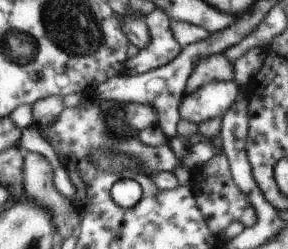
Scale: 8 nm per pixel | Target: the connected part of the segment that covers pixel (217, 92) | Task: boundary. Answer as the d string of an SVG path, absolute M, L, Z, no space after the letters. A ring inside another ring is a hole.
M213 81L184 94L179 105L180 118L201 124L211 118L222 118L239 96L240 86L235 81Z

